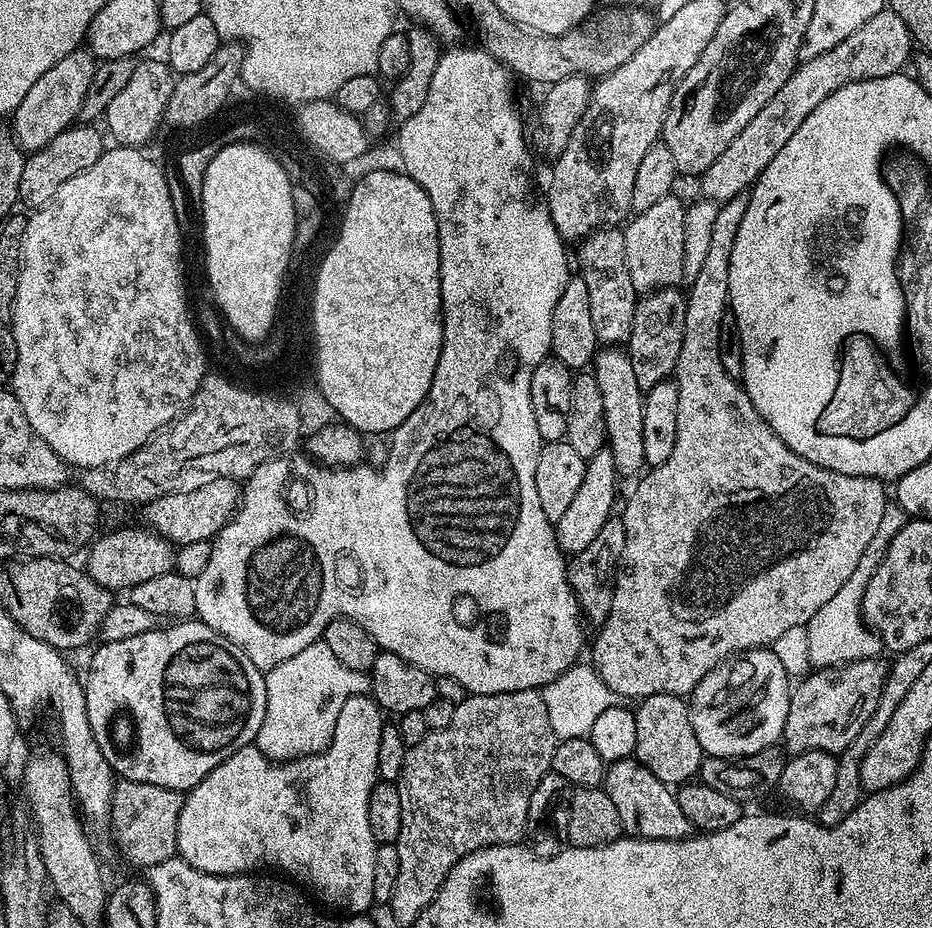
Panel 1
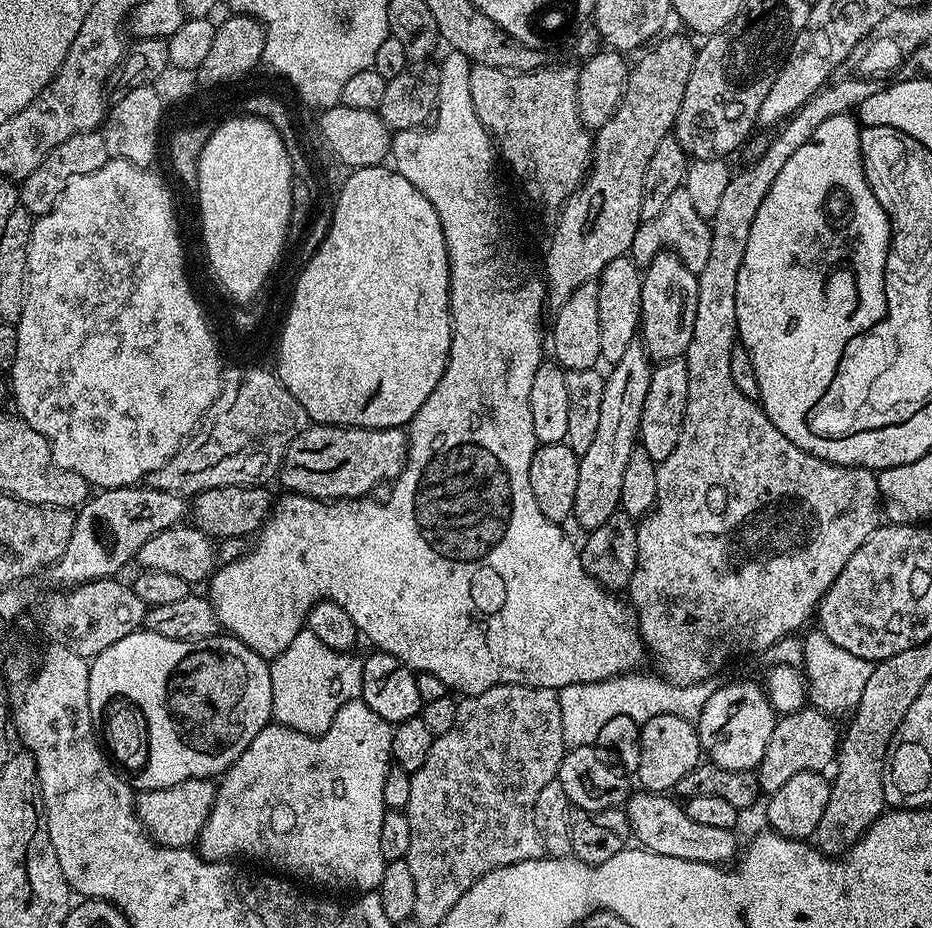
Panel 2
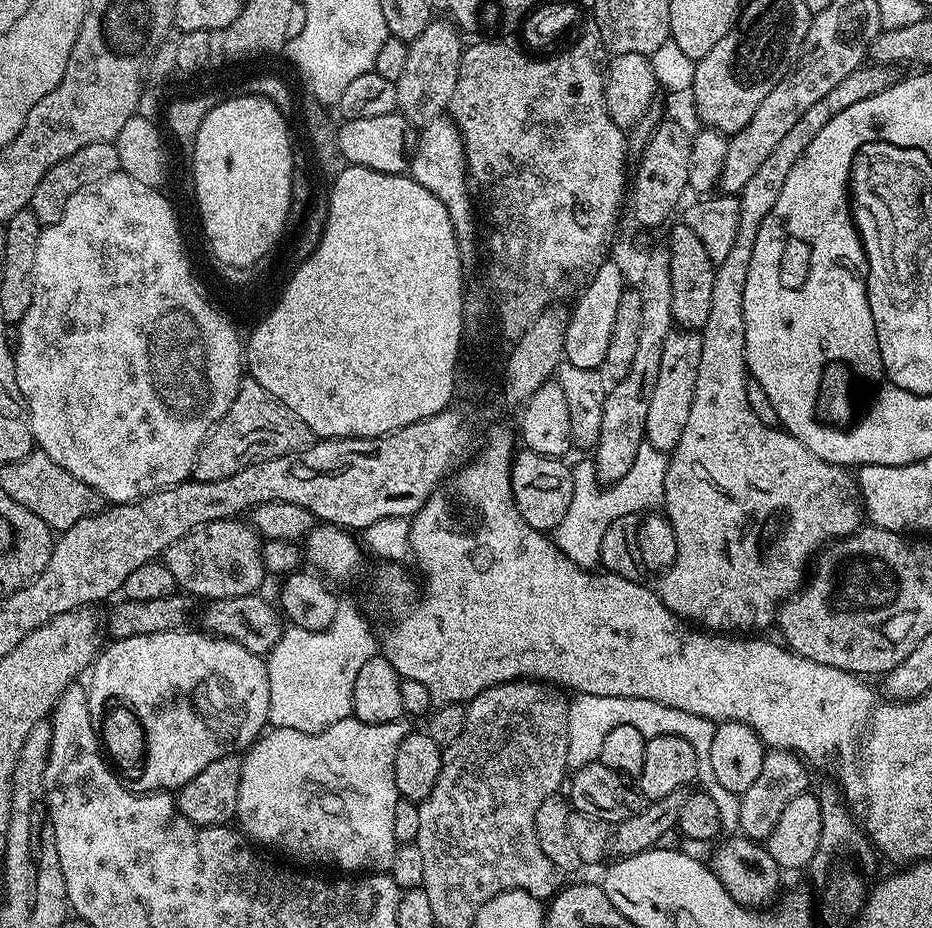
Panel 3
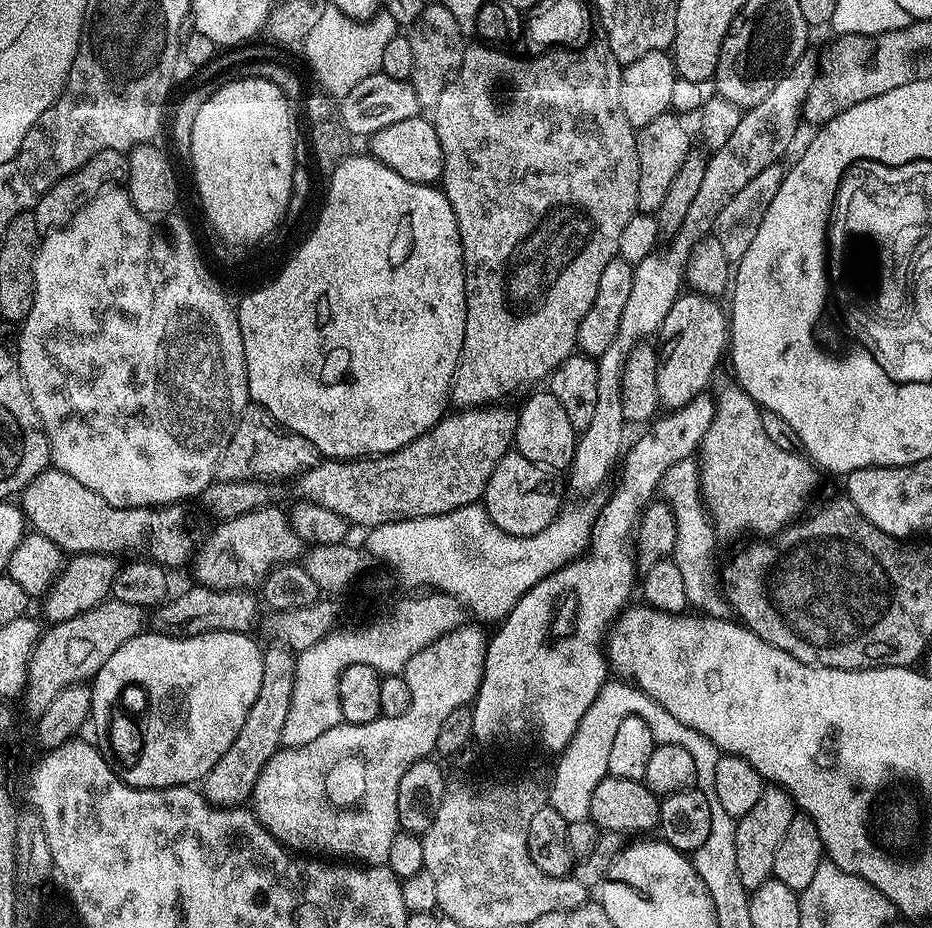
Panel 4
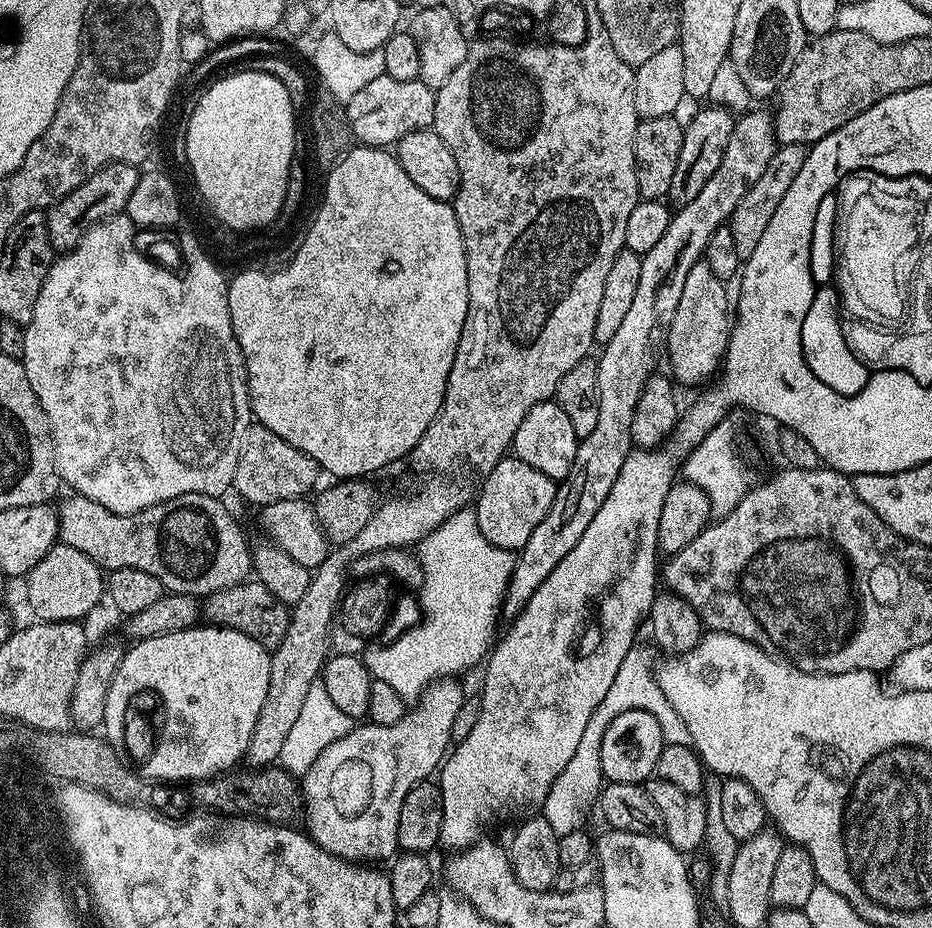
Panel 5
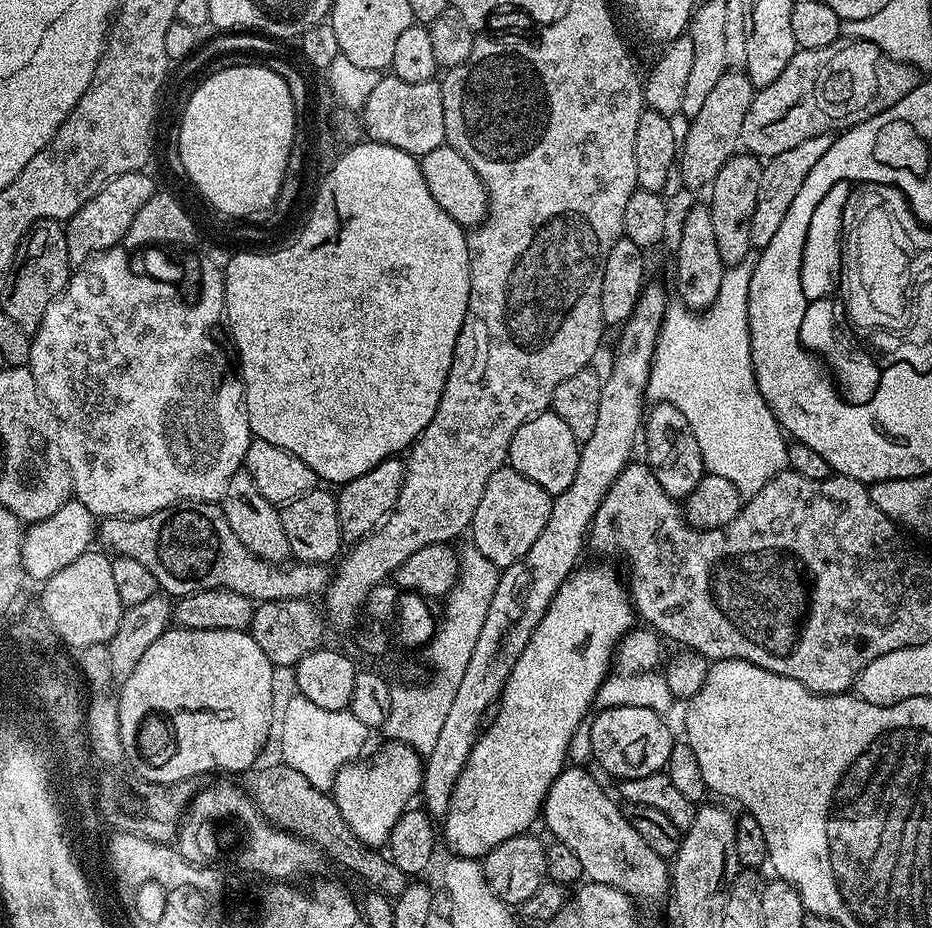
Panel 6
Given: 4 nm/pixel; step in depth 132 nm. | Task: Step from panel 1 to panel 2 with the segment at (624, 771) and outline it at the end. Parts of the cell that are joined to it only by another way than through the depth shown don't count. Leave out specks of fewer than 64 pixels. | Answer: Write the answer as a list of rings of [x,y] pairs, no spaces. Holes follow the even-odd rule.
[[[645,790],[633,791],[626,801],[626,811],[633,837],[638,841],[639,847],[654,854],[721,866],[727,865],[729,863],[727,860],[732,855],[733,857],[737,855],[735,836],[737,833],[733,829],[694,822],[686,814],[684,804],[671,795]]]

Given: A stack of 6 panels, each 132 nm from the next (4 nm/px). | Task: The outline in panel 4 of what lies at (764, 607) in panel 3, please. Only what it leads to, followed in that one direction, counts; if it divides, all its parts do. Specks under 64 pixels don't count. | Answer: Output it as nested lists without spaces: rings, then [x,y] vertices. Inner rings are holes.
[[[729,384],[729,388],[724,388],[717,394],[716,409],[713,412],[711,409],[704,437],[700,439],[700,495],[717,537],[724,539],[725,536],[726,539],[732,540],[735,536],[753,532],[756,538],[772,538],[805,515],[804,507],[807,506],[808,499],[815,494],[821,473],[807,455],[782,450],[771,438],[766,438],[766,430],[762,430],[760,405],[754,403],[739,384]]]

